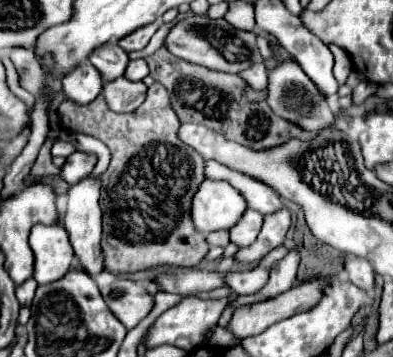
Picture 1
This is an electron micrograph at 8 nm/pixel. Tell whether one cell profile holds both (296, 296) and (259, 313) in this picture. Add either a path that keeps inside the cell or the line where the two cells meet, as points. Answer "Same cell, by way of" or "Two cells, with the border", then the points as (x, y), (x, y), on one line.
Same cell, by way of (277, 308)

